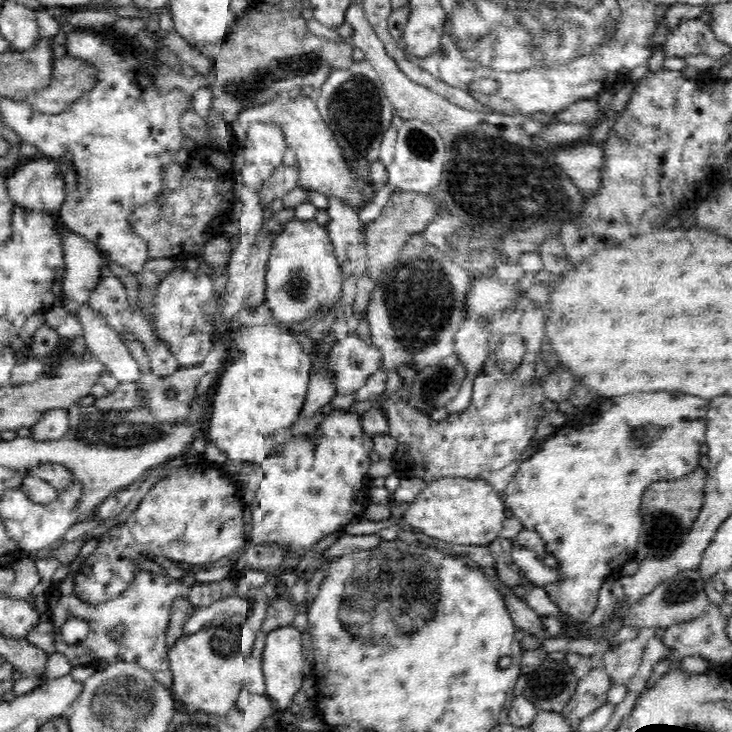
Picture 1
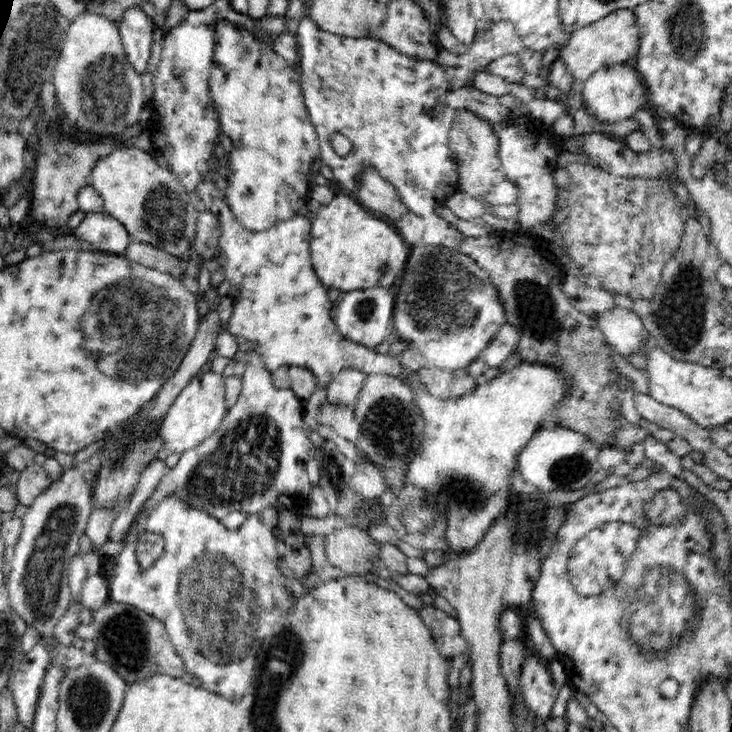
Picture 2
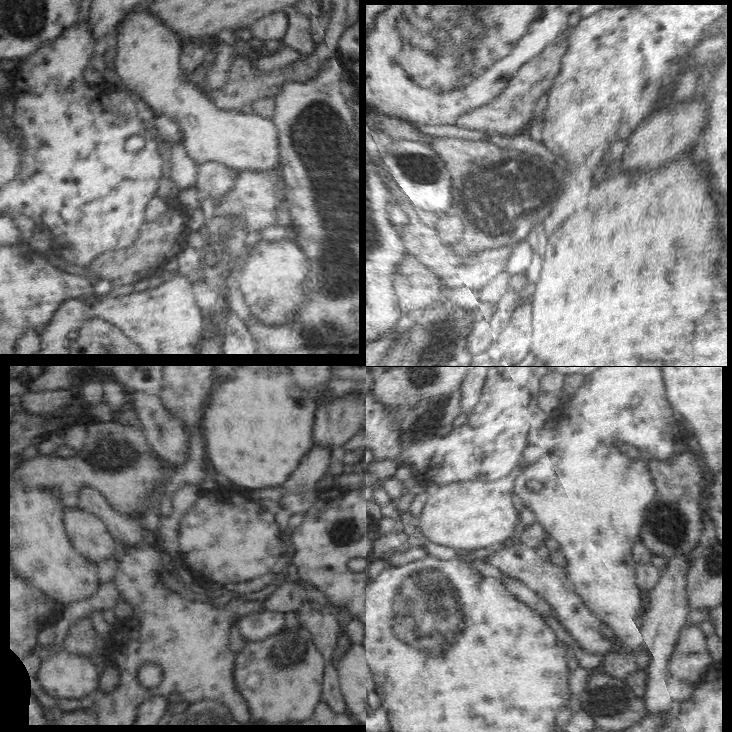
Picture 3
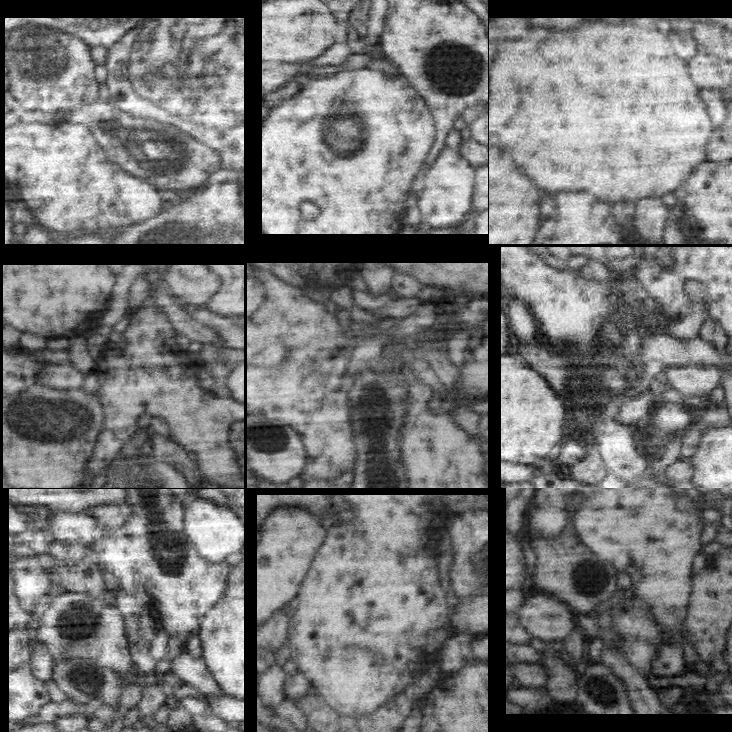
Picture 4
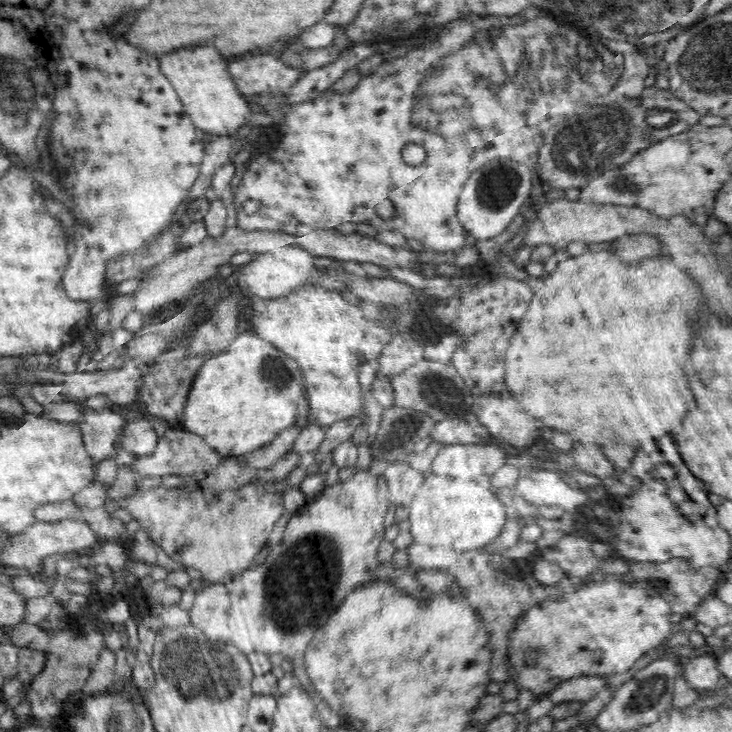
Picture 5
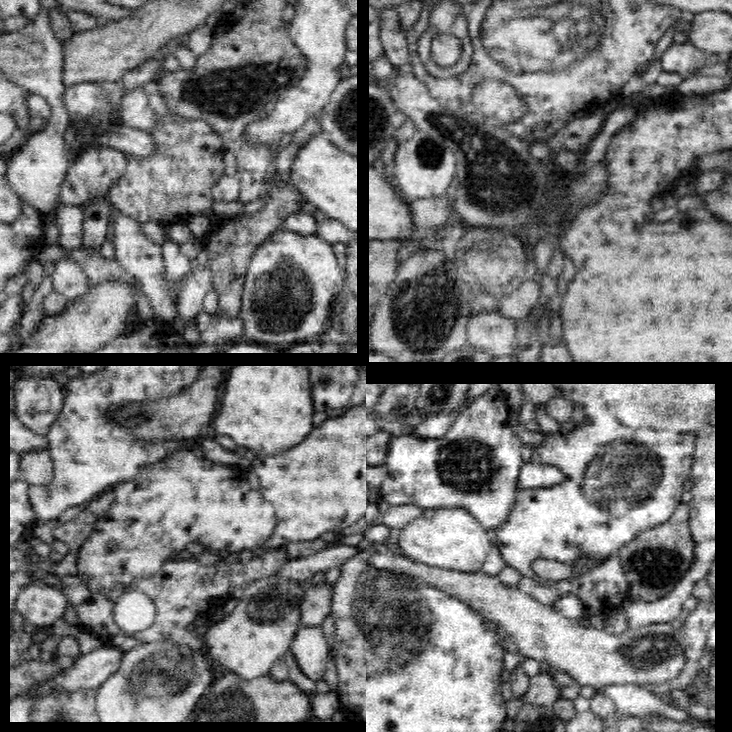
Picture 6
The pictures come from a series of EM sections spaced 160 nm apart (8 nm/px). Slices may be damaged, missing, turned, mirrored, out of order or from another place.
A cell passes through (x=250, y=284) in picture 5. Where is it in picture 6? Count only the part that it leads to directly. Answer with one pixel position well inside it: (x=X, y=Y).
(x=291, y=285)

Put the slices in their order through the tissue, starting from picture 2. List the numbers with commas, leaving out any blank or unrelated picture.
2, 6, 1, 3, 4, 5

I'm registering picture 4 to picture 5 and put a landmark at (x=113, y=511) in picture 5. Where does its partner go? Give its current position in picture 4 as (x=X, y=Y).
(x=153, y=287)

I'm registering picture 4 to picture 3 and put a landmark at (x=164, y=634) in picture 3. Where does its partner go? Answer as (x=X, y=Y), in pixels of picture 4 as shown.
(x=142, y=365)

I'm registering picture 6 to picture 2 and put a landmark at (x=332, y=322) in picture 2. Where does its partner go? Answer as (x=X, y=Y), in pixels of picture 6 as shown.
(x=352, y=406)

